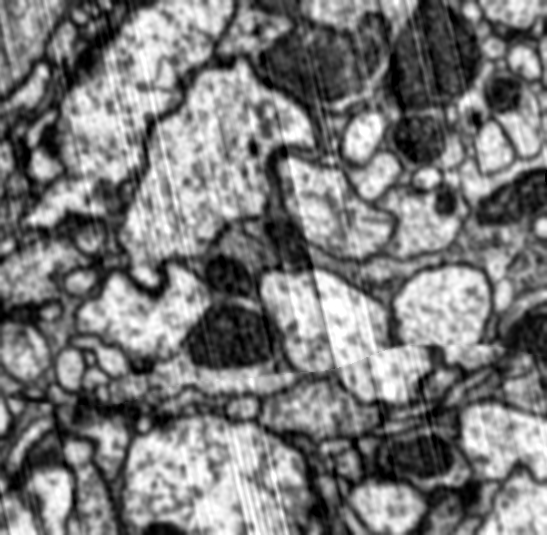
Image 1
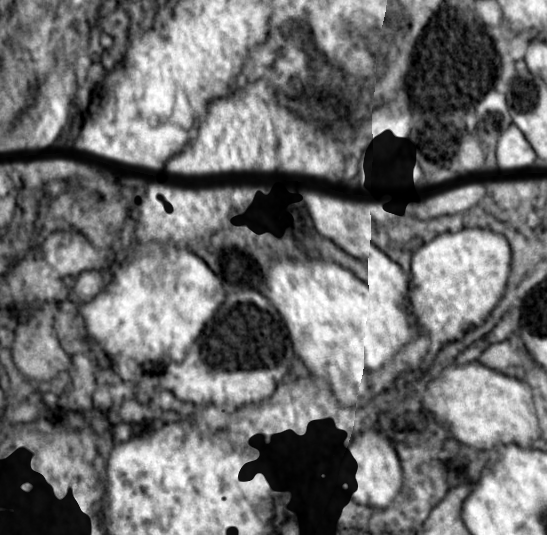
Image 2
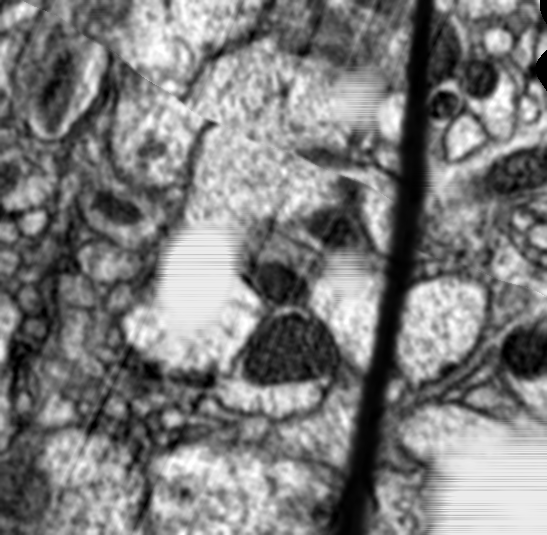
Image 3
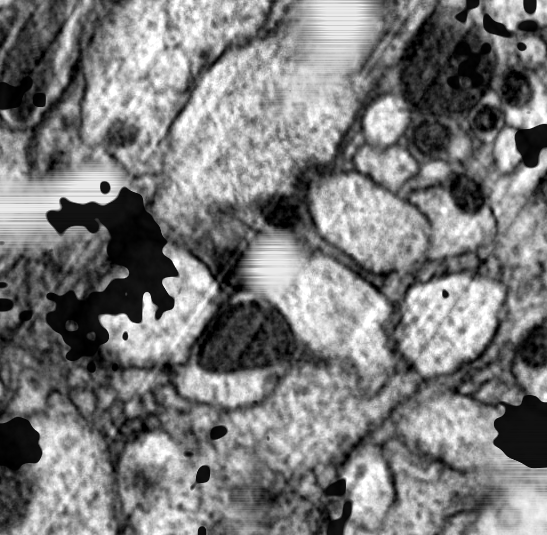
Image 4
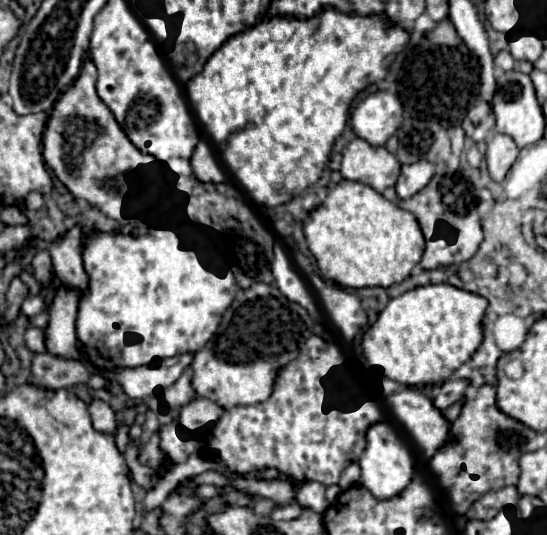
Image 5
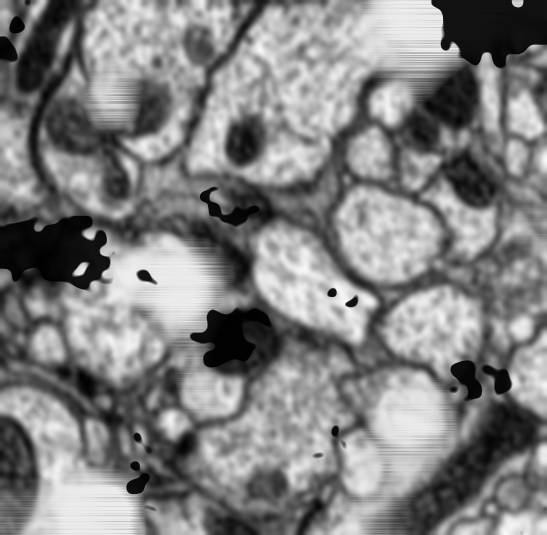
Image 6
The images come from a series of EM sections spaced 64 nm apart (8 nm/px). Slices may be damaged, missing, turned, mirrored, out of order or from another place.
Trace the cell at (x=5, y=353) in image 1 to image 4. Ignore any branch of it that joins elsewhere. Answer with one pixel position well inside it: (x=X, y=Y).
(x=40, y=297)

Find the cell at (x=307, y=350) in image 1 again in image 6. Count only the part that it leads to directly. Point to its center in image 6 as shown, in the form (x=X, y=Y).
(x=293, y=272)

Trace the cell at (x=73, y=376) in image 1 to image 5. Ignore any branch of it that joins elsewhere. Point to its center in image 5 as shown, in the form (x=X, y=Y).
(x=103, y=417)

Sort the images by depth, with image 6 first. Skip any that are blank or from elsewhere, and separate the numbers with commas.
6, 5, 4, 3, 2, 1

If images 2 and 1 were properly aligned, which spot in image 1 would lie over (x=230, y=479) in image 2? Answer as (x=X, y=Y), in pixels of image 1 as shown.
(x=250, y=468)

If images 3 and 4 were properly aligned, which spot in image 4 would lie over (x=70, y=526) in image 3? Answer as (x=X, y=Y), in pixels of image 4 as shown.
(x=40, y=515)

